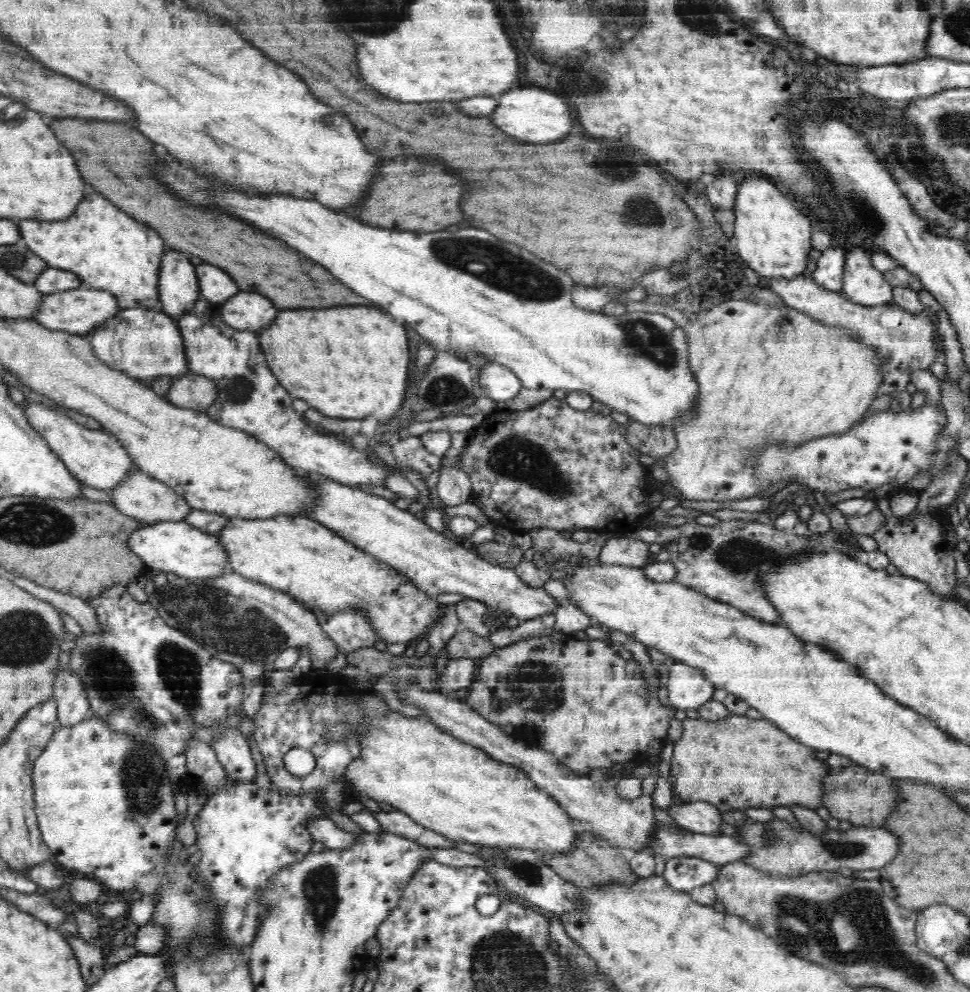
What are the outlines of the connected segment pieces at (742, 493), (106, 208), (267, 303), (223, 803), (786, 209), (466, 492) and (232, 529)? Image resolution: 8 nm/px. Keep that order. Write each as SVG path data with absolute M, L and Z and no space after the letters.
M734 298L714 306L712 310L706 311L702 316L694 321L688 320L681 314L680 310L668 308L663 304L652 304L649 302L631 302L623 303L627 312L641 311L648 313L658 313L672 319L672 321L682 330L684 330L687 343L689 346L688 368L692 369L696 381L698 381L698 396L694 402L694 418L687 420L685 416L676 418L676 422L672 424L676 433L676 448L668 454L666 458L666 472L670 474L670 478L674 480L674 486L680 490L682 498L690 498L690 501L734 501L740 498L750 498L760 494L766 484L762 484L760 480L754 478L752 472L752 460L750 460L750 452L760 450L766 442L772 440L782 440L782 442L806 442L813 438L824 436L825 434L838 434L838 432L848 431L848 428L854 423L858 423L864 418L870 404L876 398L878 386L882 384L882 371L880 371L880 363L878 363L878 355L872 347L858 343L847 330L842 328L828 327L816 320L810 315L800 312L799 310L790 307L776 307L756 299L746 300L744 298Z
M88 189L76 206L74 216L62 222L20 222L20 232L34 254L46 260L47 266L76 272L83 285L108 290L119 301L121 310L159 306L159 276L162 256L166 250L163 238L150 225L142 224L100 193Z
M240 291L222 302L220 314L230 328L256 333L274 322L278 310L265 295Z
M240 782L230 790L217 789L216 794L206 802L202 810L198 812L194 819L194 829L197 832L195 850L200 851L198 858L191 856L192 864L195 868L200 868L204 872L203 880L208 880L207 886L212 888L212 900L207 904L216 904L216 908L224 908L224 918L220 916L220 936L228 940L228 944L236 944L236 948L249 948L252 944L252 936L256 936L256 916L264 912L264 907L260 908L260 893L264 888L268 888L268 880L272 878L272 872L276 868L282 868L284 864L292 864L292 860L300 860L300 856L309 854L315 840L308 832L307 823L310 818L326 817L328 809L320 809L314 803L313 797L300 796L294 794L280 793L265 787L250 784L250 782Z
M752 178L739 182L735 203L735 227L733 237L738 254L756 274L766 279L794 279L806 270L811 245L810 219L790 202L772 182L764 178Z
M446 459L439 464L440 474L436 491L446 507L455 507L471 498L472 483L469 476L457 467L452 467Z
M286 516L268 520L228 517L228 526L217 536L224 540L223 547L232 556L231 572L290 595L306 610L364 611L378 638L384 638L390 645L430 635L432 628L442 622L440 604L430 595L426 598L426 592L411 579L316 520Z

